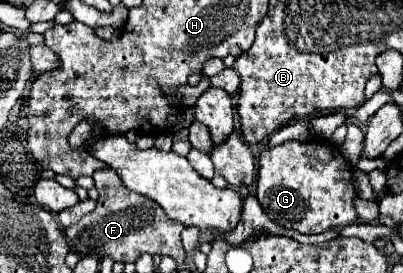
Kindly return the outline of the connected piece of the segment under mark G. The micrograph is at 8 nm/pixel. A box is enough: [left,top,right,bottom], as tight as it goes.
[257,142,357,234]

